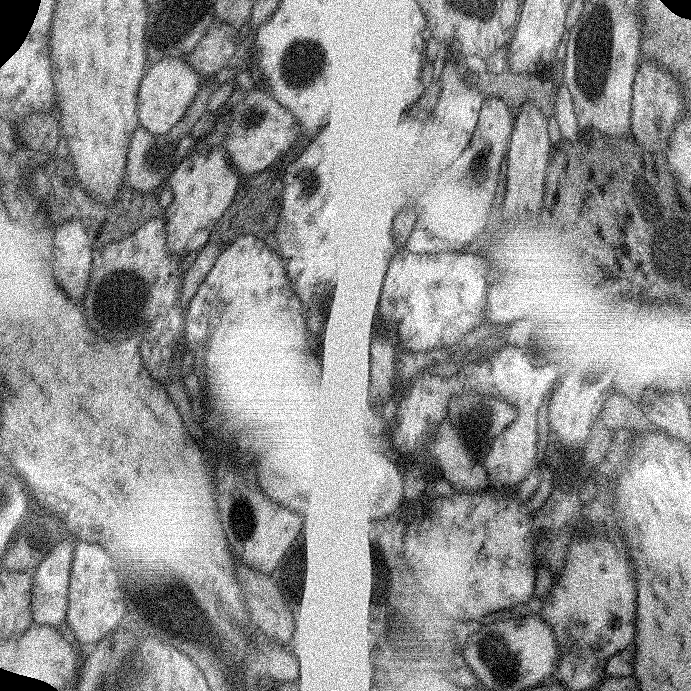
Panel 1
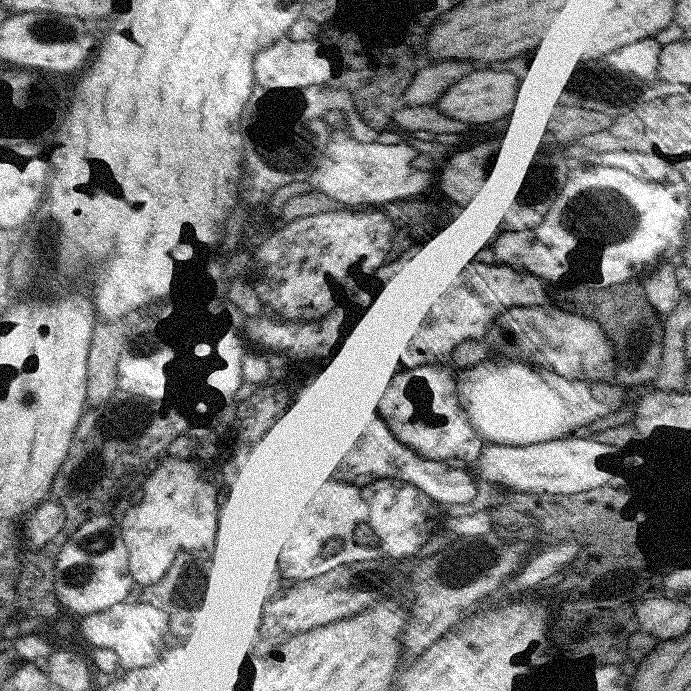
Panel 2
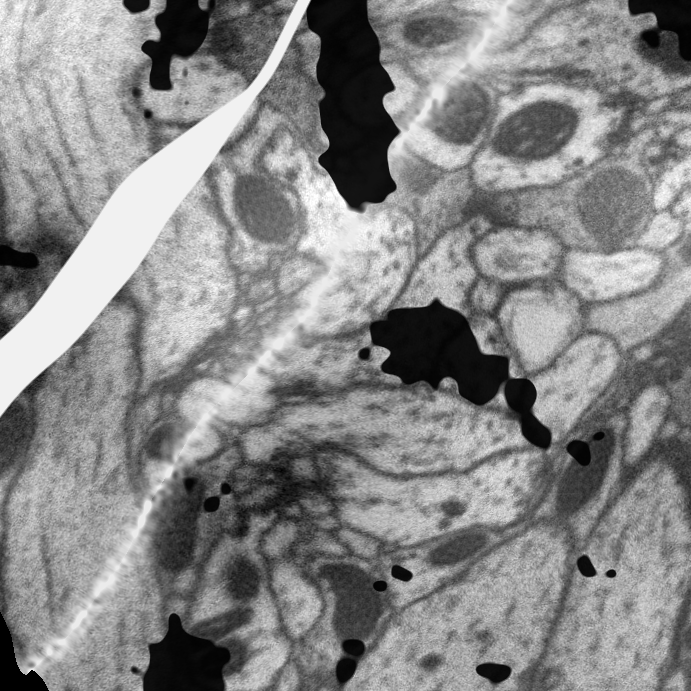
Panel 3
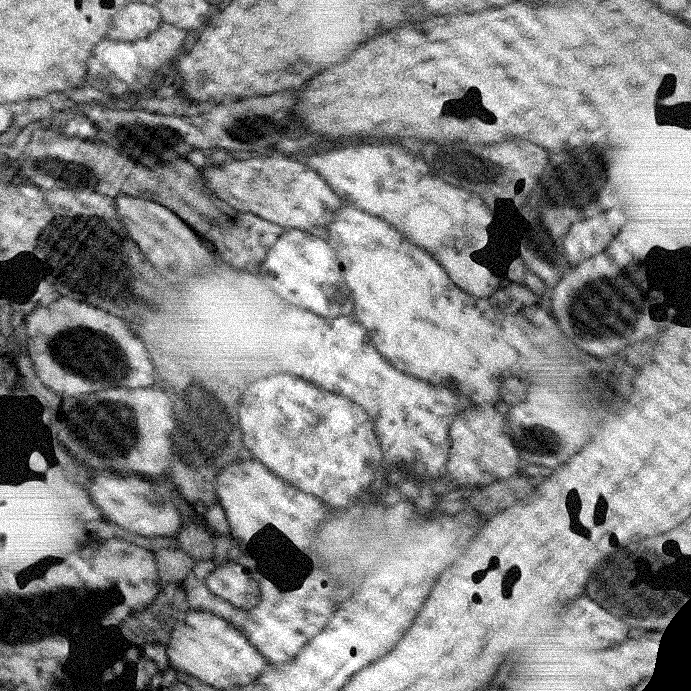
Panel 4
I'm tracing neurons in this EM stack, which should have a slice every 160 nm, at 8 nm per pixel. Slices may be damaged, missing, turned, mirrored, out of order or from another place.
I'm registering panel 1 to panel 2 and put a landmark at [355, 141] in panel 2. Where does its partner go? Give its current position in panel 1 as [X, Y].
[149, 226]

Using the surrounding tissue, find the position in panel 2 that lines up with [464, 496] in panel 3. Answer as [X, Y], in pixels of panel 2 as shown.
[359, 518]

